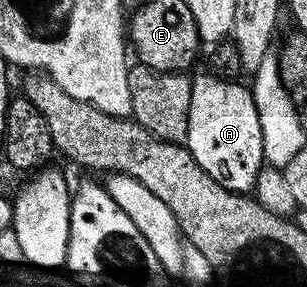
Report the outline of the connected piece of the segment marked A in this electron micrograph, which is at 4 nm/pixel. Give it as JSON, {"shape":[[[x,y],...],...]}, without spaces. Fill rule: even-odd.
{"shape":[[[207,70],[192,77],[185,147],[196,164],[217,184],[232,192],[247,194],[256,187],[259,170],[265,164],[265,151],[252,89],[242,84],[225,80]]]}

